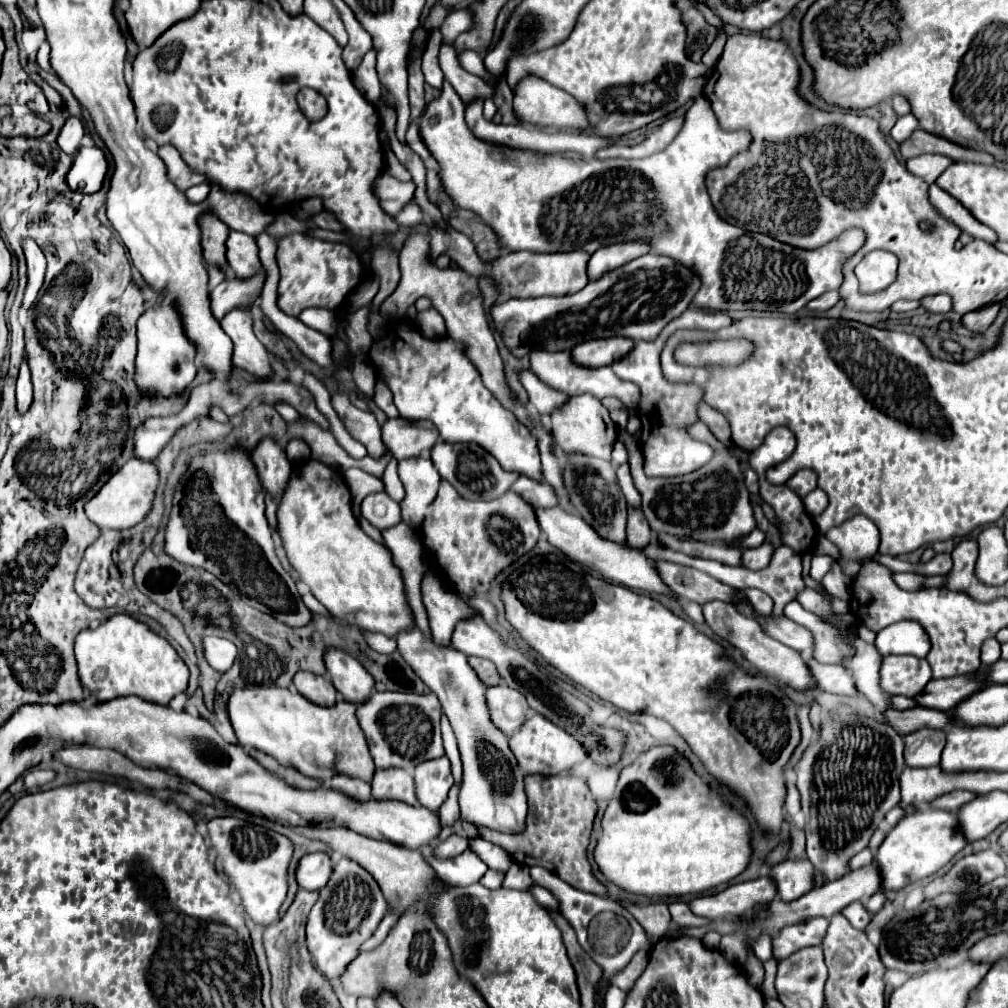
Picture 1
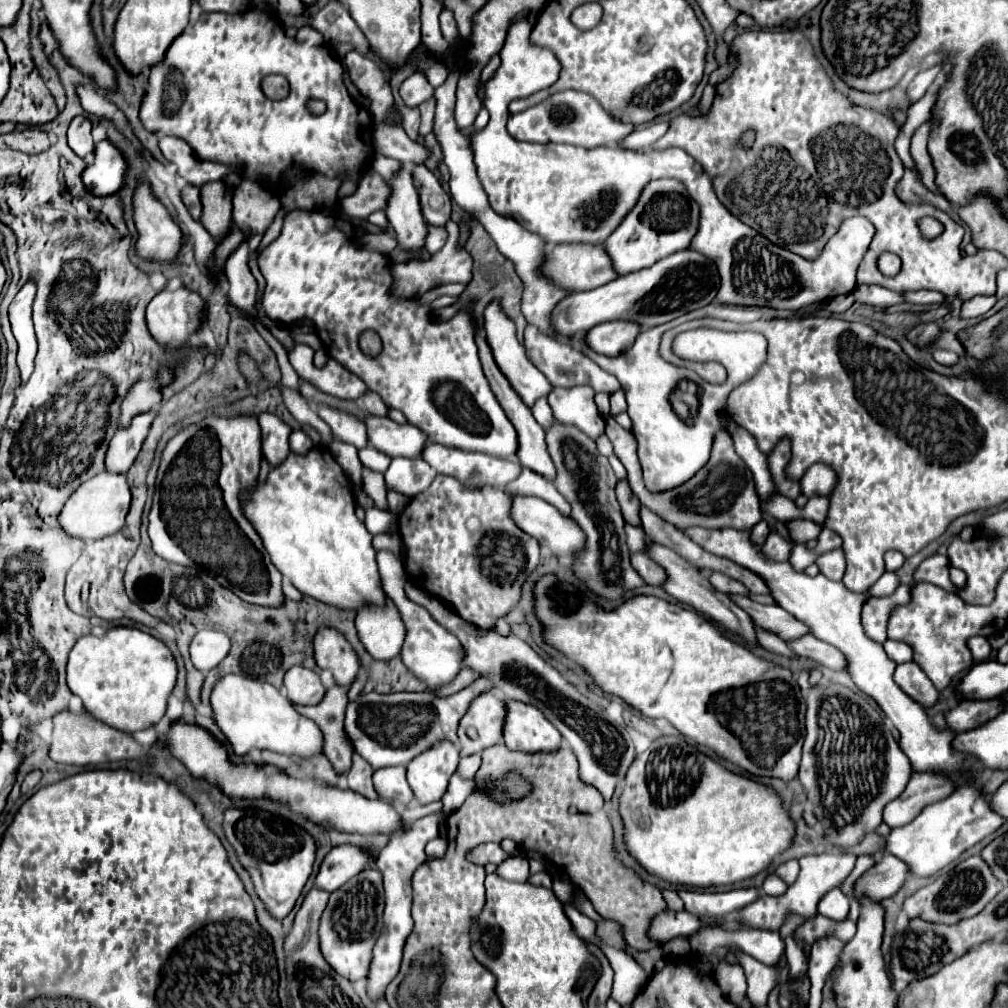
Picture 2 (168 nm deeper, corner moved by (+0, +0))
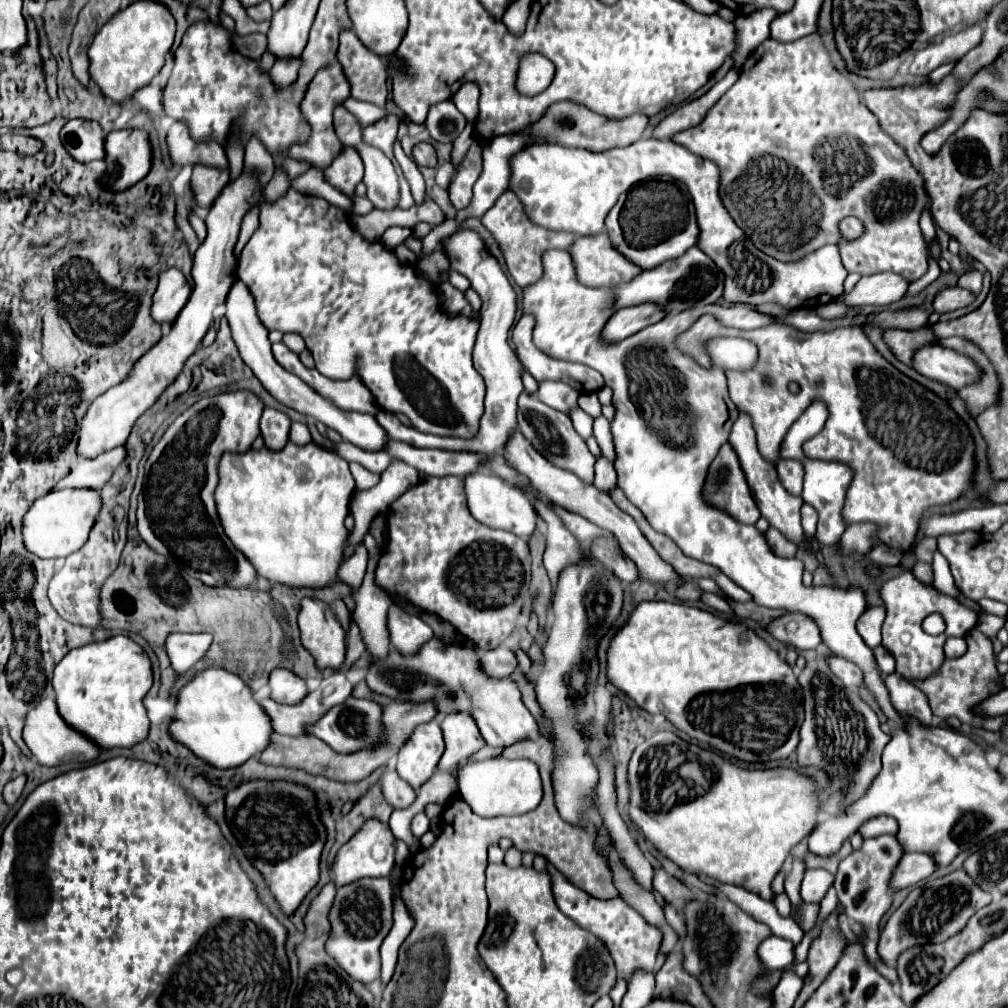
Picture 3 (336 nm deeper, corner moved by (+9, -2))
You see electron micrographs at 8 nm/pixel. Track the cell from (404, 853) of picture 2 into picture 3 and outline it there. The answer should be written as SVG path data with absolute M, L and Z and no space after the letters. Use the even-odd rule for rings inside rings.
M419 812L415 818L413 818L413 824L411 824L411 830L417 838L421 838L427 830L429 830L429 818L425 812Z

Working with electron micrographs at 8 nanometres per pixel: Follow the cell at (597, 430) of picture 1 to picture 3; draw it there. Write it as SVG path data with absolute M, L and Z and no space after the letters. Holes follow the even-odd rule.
M543 380L543 382L539 382L539 388L537 388L535 396L541 402L545 402L547 406L567 414L571 408L577 406L579 392L575 392L575 388L571 388L569 384L555 382L555 380Z

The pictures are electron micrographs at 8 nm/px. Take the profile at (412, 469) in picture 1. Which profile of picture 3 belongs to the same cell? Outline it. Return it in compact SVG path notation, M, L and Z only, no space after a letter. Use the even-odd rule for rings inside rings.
M393 460L393 464L381 474L381 482L371 490L355 492L351 502L351 514L355 518L355 528L345 544L345 548L355 546L363 540L369 530L369 522L379 514L385 512L395 498L403 492L419 484L419 472L401 460Z

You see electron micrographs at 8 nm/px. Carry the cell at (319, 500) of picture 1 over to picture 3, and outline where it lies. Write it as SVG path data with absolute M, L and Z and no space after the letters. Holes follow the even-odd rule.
M287 442L281 450L247 450L247 452L223 452L219 460L219 484L215 488L215 504L223 532L227 538L251 560L259 576L289 586L323 588L337 576L343 560L343 546L349 532L343 524L349 514L351 496L355 492L355 480L349 472L349 464L333 452L327 452L315 442L297 446Z

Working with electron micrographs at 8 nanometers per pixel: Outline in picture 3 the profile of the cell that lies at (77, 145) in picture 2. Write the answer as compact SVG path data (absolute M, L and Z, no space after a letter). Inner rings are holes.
M69 120L61 130L61 142L79 162L105 158L105 134L97 122Z

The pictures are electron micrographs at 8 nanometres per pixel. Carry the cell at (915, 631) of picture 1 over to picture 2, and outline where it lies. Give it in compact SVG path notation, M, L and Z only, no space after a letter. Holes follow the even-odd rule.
M888 638L882 646L884 646L888 658L894 660L894 662L898 662L898 664L912 660L912 646L908 646L906 642L896 642L896 640Z

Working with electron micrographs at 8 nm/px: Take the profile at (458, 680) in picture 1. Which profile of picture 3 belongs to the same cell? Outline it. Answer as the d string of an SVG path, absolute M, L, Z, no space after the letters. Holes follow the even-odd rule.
M391 606L387 614L387 630L393 646L403 654L413 654L433 636L433 630L415 614L399 606Z

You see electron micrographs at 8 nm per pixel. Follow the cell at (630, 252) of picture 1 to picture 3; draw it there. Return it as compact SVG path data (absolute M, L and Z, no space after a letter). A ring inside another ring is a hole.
M669 176L639 182L631 190L621 194L617 204L609 212L605 226L609 230L613 246L643 270L679 258L699 240L693 200L689 198L685 186Z

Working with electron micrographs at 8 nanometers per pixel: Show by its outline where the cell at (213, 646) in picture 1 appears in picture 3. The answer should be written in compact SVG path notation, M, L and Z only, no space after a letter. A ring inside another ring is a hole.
M171 634L165 642L165 652L171 660L171 668L177 674L187 672L197 660L203 658L211 640L211 634Z

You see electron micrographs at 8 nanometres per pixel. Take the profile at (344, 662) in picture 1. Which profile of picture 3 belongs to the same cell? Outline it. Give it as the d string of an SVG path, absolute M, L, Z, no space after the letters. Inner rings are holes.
M303 598L299 610L303 646L313 654L319 668L339 668L345 660L345 630L329 604Z

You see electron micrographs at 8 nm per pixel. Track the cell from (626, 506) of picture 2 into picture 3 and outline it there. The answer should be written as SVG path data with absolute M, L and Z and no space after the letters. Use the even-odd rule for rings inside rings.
M599 456L595 462L595 482L593 482L599 490L607 492L611 488L617 486L617 474L615 468L611 464L611 460L607 460L605 456Z

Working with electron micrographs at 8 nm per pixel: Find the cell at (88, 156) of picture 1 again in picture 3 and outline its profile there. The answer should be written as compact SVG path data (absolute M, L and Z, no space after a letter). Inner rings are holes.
M113 130L105 140L109 170L115 170L113 190L127 190L151 170L151 142L145 130Z

